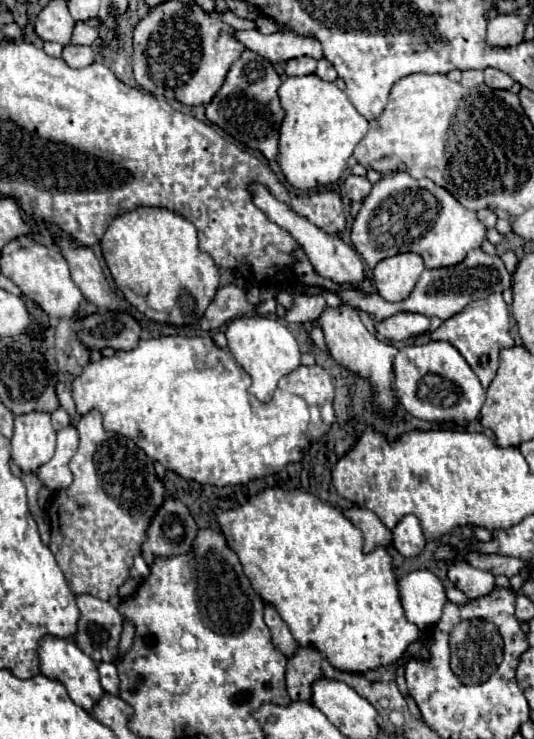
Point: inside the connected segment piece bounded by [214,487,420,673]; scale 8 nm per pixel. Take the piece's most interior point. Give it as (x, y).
(304, 556)

